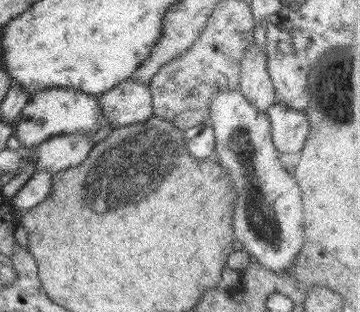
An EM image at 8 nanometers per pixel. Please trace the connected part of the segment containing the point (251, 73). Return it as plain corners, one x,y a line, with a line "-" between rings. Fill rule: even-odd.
255,43
243,54
238,90
257,110
267,110
277,103
276,92
266,66
266,53

